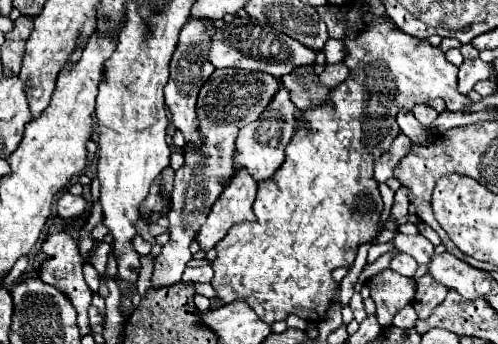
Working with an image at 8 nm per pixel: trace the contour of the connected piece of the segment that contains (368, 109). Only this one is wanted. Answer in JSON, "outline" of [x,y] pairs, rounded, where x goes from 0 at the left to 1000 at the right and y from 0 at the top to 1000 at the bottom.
{"outline":[[[759,55],[759,67],[743,73],[735,102],[691,113],[691,125],[699,142],[691,183],[703,195],[703,224],[667,265],[667,305],[610,323],[614,346],[622,346],[622,392],[614,392],[614,381],[590,387],[574,427],[574,468],[554,497],[550,520],[518,532],[510,584],[514,642],[466,660],[462,683],[438,706],[438,747],[426,759],[430,805],[422,828],[430,834],[434,863],[446,881],[470,881],[478,869],[494,875],[538,945],[566,933],[586,910],[614,933],[647,933],[671,852],[683,840],[683,823],[667,811],[667,788],[687,770],[707,770],[719,718],[755,695],[771,590],[759,532],[747,515],[747,485],[803,387],[795,363],[799,317],[827,317],[835,299],[855,299],[880,282],[892,288],[896,317],[912,328],[948,305],[948,294],[920,265],[920,195],[896,177],[884,137],[867,137],[859,119],[799,90],[787,61],[775,67],[775,55]]]}

